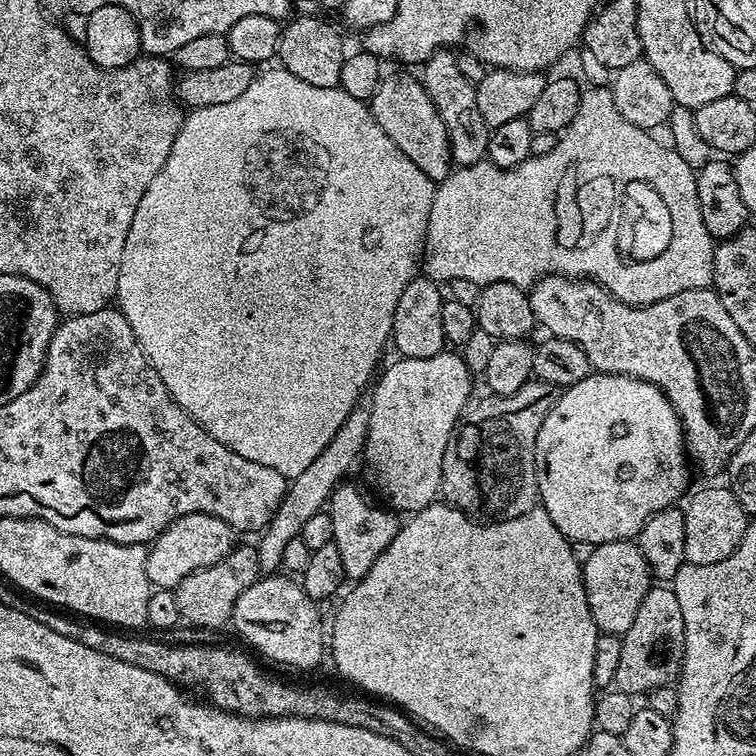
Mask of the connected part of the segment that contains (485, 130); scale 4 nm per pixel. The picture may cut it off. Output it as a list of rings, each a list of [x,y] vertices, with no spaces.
[[[441,50],[430,54],[418,72],[420,85],[430,94],[430,102],[438,110],[442,122],[446,122],[446,134],[450,138],[450,154],[453,165],[465,168],[477,164],[488,154],[489,126],[478,111],[476,85],[471,84],[458,70],[457,53],[452,50]]]

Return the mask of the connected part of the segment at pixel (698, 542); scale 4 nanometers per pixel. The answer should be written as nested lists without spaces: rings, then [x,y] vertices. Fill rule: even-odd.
[[[727,486],[704,488],[701,492],[694,492],[687,497],[688,504],[683,505],[686,518],[686,554],[684,558],[689,564],[710,566],[714,562],[722,562],[726,558],[730,558],[730,554],[734,554],[734,550],[740,545],[746,534],[750,517],[742,510],[738,498]]]

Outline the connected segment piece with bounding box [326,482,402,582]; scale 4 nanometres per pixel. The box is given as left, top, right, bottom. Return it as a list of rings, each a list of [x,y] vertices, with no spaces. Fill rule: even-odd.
[[[341,482],[333,489],[332,499],[328,501],[326,511],[330,514],[330,522],[334,522],[332,543],[338,546],[344,575],[349,581],[355,582],[368,573],[370,566],[378,562],[386,546],[394,542],[402,520],[393,509],[379,503],[371,504],[354,485],[347,483]]]

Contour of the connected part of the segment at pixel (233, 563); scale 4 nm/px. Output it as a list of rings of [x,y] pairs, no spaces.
[[[244,542],[237,543],[236,547],[230,550],[230,554],[226,554],[226,558],[222,558],[222,562],[214,562],[214,566],[201,567],[194,570],[194,574],[186,574],[186,578],[176,581],[174,591],[181,621],[185,625],[193,624],[196,628],[220,628],[223,624],[227,625],[232,619],[234,602],[238,602],[242,590],[249,588],[255,580],[260,579],[261,575],[256,547],[251,543],[249,545]]]

